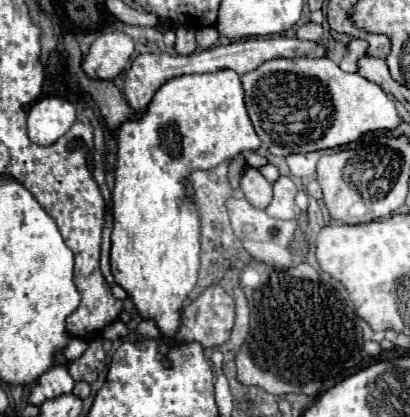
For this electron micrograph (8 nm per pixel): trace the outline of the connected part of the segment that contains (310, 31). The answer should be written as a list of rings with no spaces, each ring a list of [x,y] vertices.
[[[306,23],[302,27],[298,27],[298,39],[304,39],[304,41],[320,41],[322,39],[322,25],[316,25],[316,23]]]

